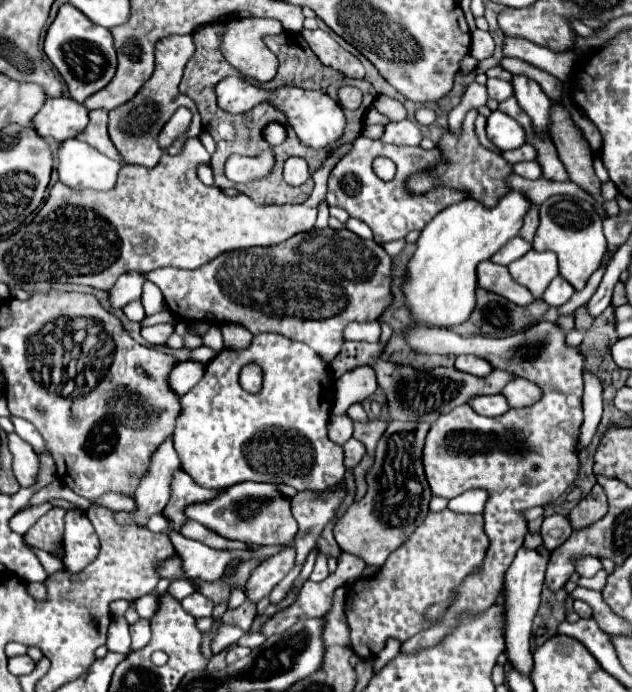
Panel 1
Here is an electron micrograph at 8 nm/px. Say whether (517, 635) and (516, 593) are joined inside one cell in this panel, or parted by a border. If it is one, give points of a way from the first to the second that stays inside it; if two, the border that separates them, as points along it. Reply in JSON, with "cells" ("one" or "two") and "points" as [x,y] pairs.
{"cells":"one","points":[[515,614]]}

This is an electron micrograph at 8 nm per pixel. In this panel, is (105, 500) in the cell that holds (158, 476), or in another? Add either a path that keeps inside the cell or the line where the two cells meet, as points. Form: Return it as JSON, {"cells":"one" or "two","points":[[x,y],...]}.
{"cells":"two","points":[[118,513],[130,512],[130,514],[132,515],[136,514],[136,512],[138,511],[137,503],[132,497]]}

